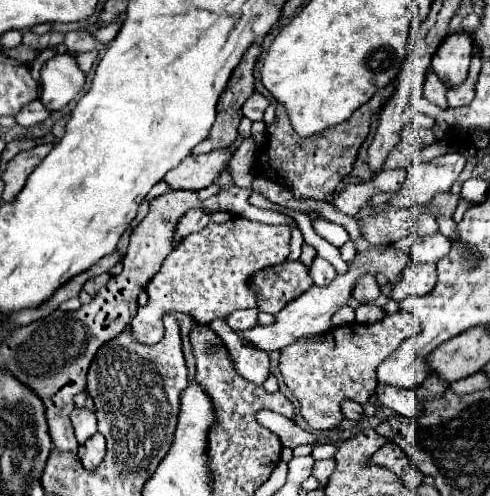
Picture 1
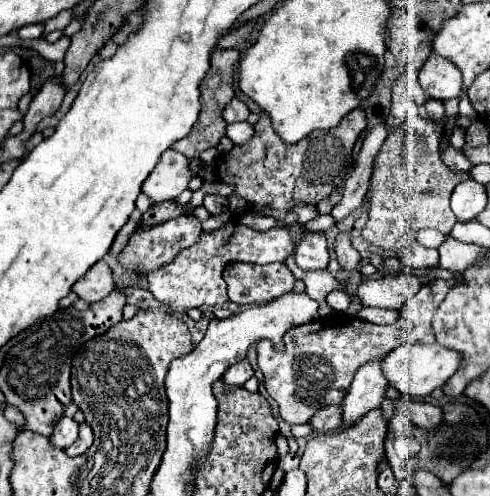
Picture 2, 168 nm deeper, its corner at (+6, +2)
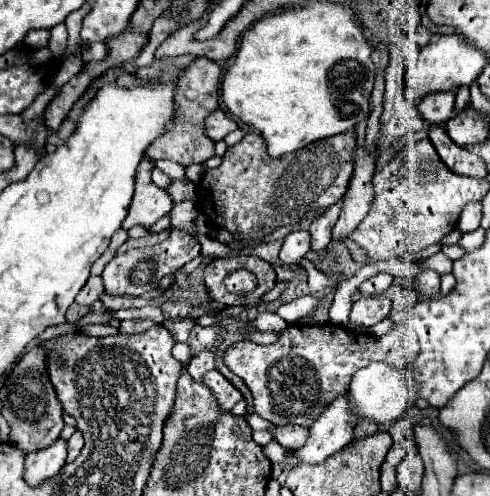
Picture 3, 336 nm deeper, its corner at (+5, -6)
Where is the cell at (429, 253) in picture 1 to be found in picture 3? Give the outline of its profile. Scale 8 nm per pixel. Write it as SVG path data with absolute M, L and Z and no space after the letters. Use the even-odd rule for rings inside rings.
M425 270L417 276L415 280L415 288L417 288L417 296L419 300L427 300L427 298L435 298L439 294L439 274L435 270Z

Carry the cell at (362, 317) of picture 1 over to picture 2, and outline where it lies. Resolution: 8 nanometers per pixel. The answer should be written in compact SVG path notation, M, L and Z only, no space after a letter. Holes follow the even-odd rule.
M334 290L326 296L326 302L336 310L336 312L344 312L346 306L350 306L350 296L344 290Z

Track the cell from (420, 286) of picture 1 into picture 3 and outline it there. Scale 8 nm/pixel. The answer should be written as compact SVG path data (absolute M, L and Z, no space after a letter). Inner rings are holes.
M363 296L361 300L353 302L349 322L355 326L371 328L373 324L387 318L389 310L391 310L391 300L387 300L385 296Z

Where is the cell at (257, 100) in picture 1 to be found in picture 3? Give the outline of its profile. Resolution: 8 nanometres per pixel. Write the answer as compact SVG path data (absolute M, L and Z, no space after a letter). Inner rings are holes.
M221 110L211 112L211 114L207 116L207 120L205 120L205 134L207 134L213 142L223 140L223 138L225 138L229 132L233 132L233 130L237 130L235 120L233 120L231 116L227 116L225 112L221 112Z

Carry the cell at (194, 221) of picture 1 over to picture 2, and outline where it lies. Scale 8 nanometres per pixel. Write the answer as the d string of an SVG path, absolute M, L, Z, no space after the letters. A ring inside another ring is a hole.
M192 214L190 216L172 218L172 220L164 222L164 224L158 224L154 228L150 228L150 230L140 230L140 232L136 232L130 238L130 242L126 244L126 248L120 252L120 264L128 272L138 272L138 270L140 272L152 272L152 270L162 268L168 262L172 262L174 256L180 250L192 246L198 240L200 232L202 232L202 222L196 216L192 216Z

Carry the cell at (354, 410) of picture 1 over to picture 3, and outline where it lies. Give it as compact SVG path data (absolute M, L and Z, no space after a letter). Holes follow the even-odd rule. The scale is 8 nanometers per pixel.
M291 424L269 428L269 432L271 432L273 440L277 444L281 444L285 450L293 450L293 448L303 446L305 440L307 440L307 434L309 434L307 428L303 428L303 426L291 426Z

